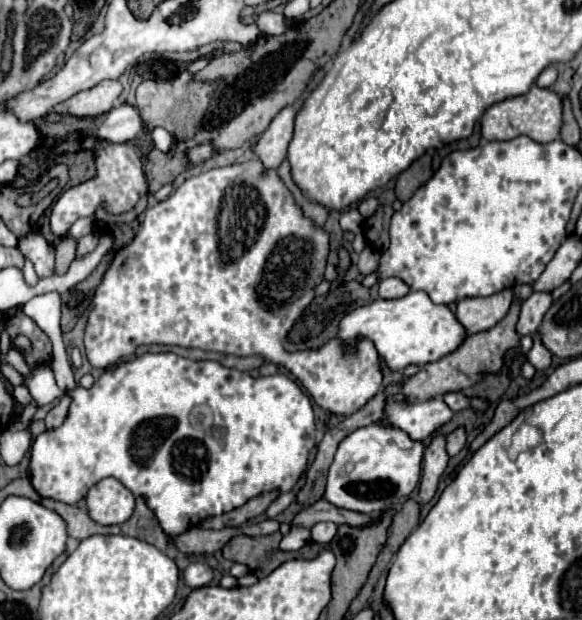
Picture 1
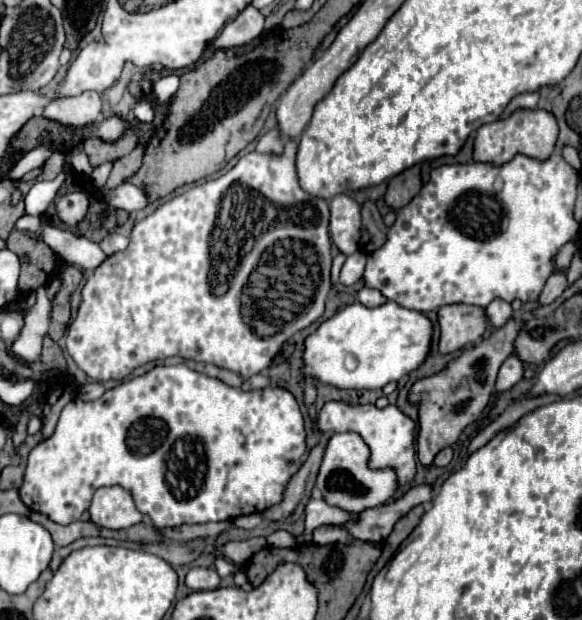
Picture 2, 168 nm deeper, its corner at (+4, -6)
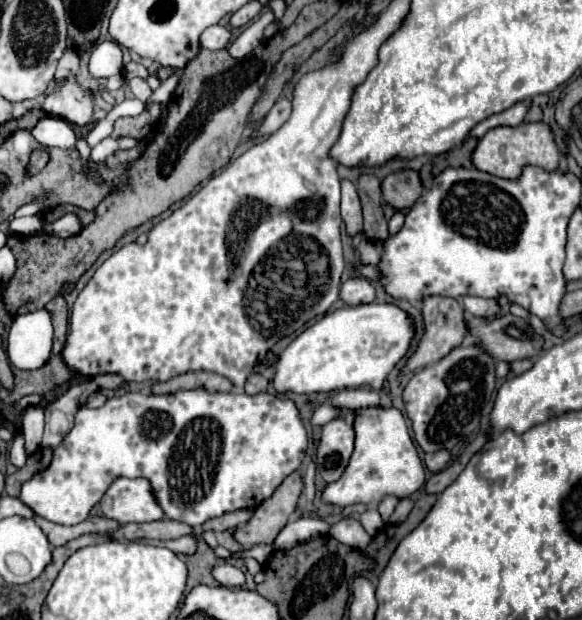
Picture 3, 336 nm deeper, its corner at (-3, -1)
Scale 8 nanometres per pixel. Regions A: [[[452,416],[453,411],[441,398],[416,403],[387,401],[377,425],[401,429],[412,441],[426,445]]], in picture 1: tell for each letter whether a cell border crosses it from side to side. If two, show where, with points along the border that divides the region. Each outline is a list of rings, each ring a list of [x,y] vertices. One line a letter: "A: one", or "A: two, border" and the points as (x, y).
A: one

